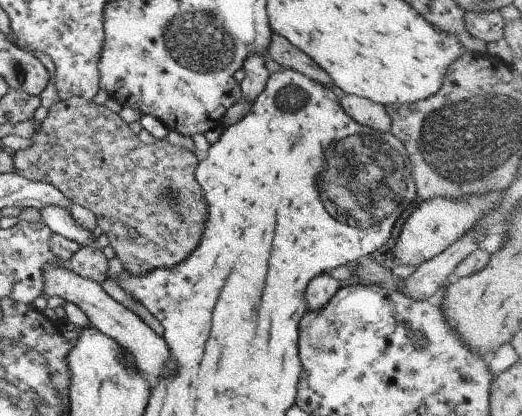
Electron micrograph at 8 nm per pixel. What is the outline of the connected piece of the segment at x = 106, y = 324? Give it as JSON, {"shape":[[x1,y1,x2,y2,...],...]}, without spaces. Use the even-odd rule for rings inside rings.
{"shape":[[45,265,43,267,43,289,39,296,33,299,31,305,40,312,46,308,48,297,57,296,61,299,74,304,89,320,89,325,97,329,100,333,113,339,123,350,129,353,129,357,135,361,137,369,145,375,155,375,163,377,175,369,173,359,163,343,161,336,157,336,145,323,135,316,129,309,116,303,105,294,99,283,91,279,84,279,72,273,67,267,61,265],[151,363,151,365,149,365]]}

